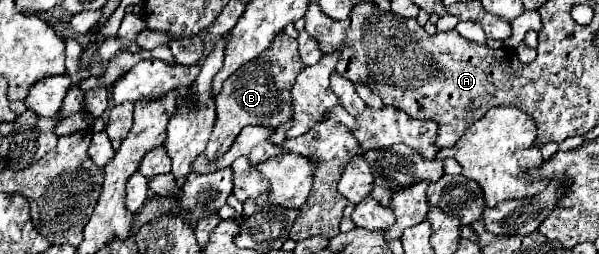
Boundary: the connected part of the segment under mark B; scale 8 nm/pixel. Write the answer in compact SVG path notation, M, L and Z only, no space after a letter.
M280 32L272 40L272 46L260 58L254 58L252 62L246 62L240 70L236 70L236 74L232 74L224 82L220 94L216 96L216 124L204 152L206 158L218 160L222 154L226 154L244 126L280 126L292 120L294 110L290 90L296 82L296 76L304 68L306 66L302 64L298 54L298 40L288 38L284 32Z

